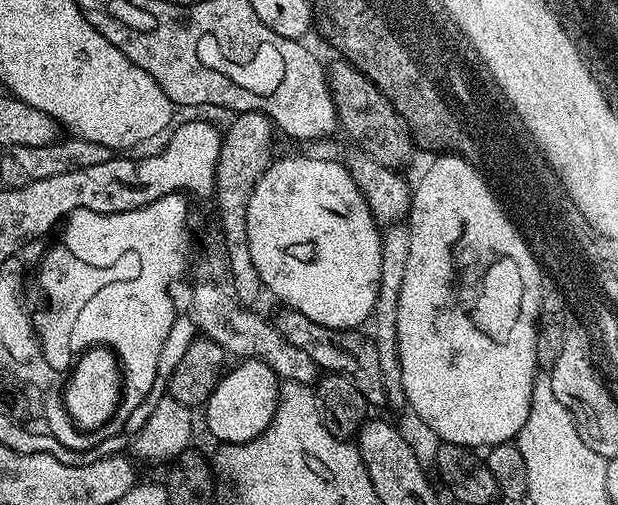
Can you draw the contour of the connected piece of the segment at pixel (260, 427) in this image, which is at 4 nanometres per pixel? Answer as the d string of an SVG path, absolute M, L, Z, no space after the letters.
M241 359L236 365L221 376L202 408L204 424L220 444L245 444L258 438L270 426L280 400L281 381L265 362Z

